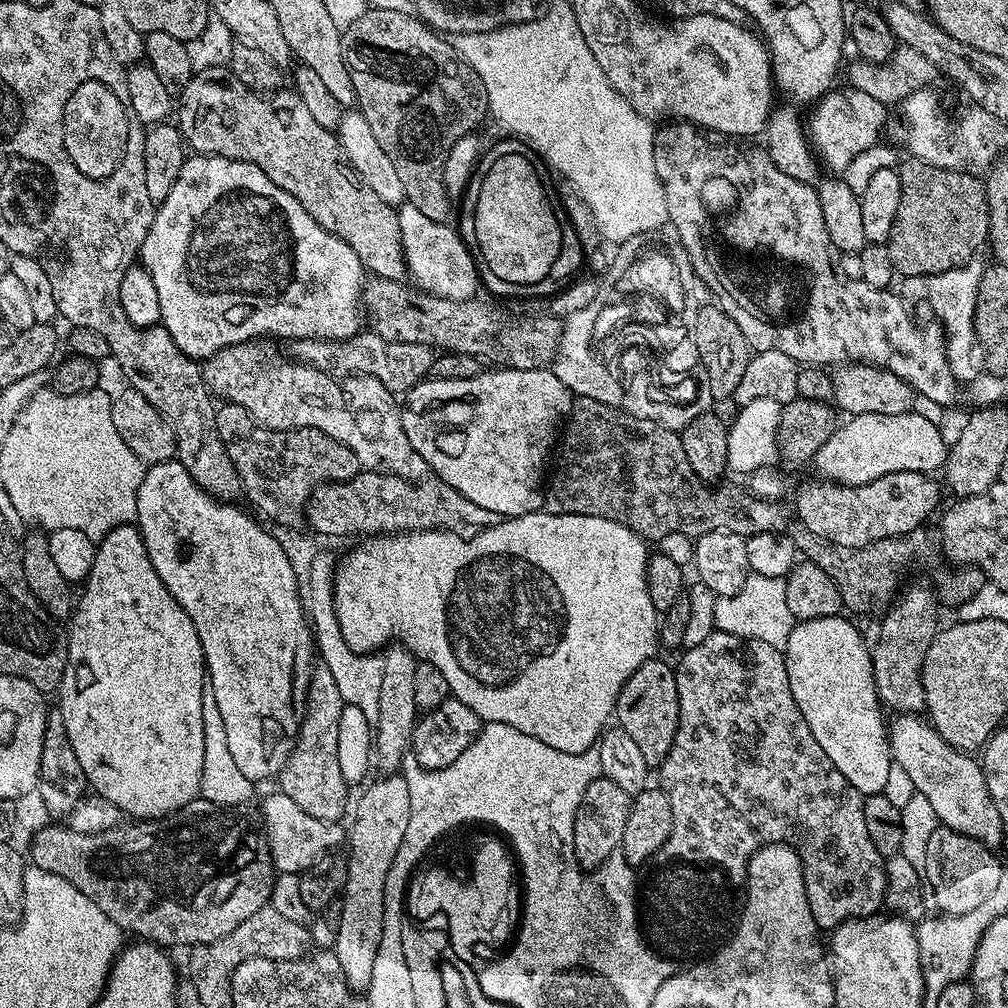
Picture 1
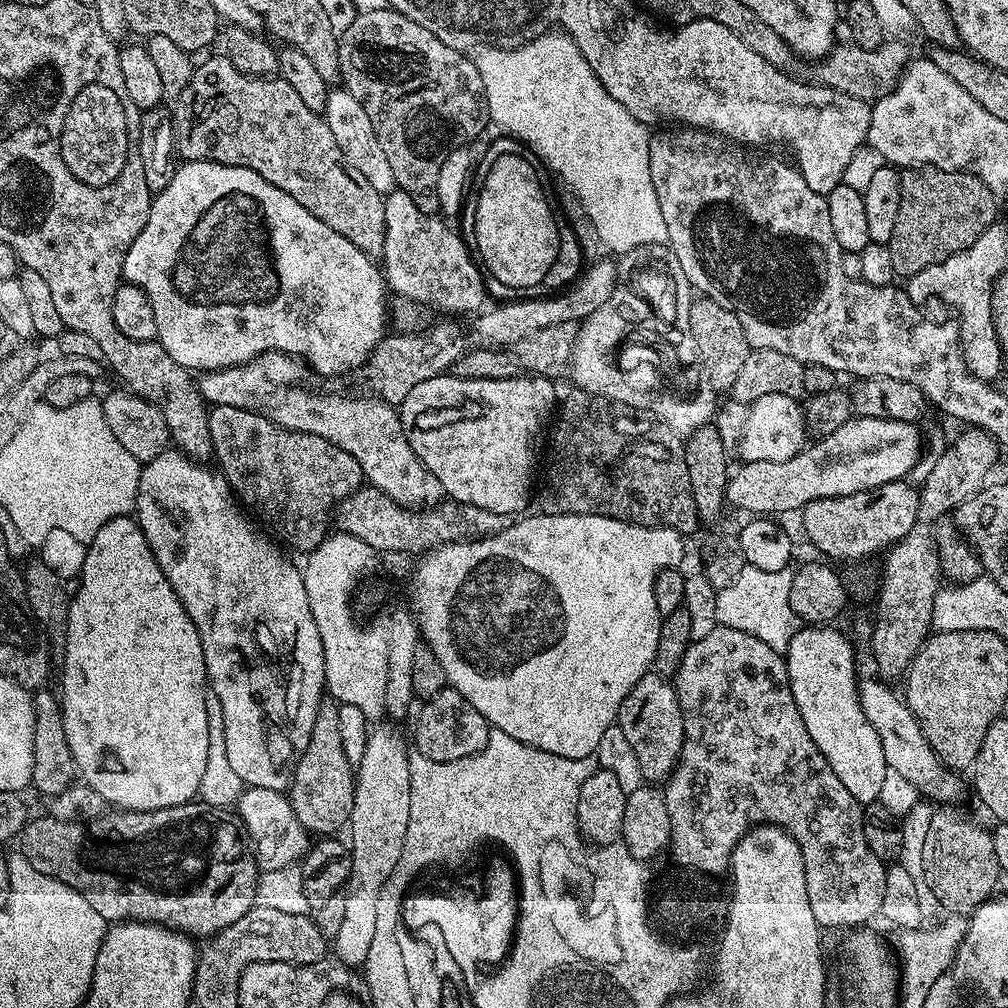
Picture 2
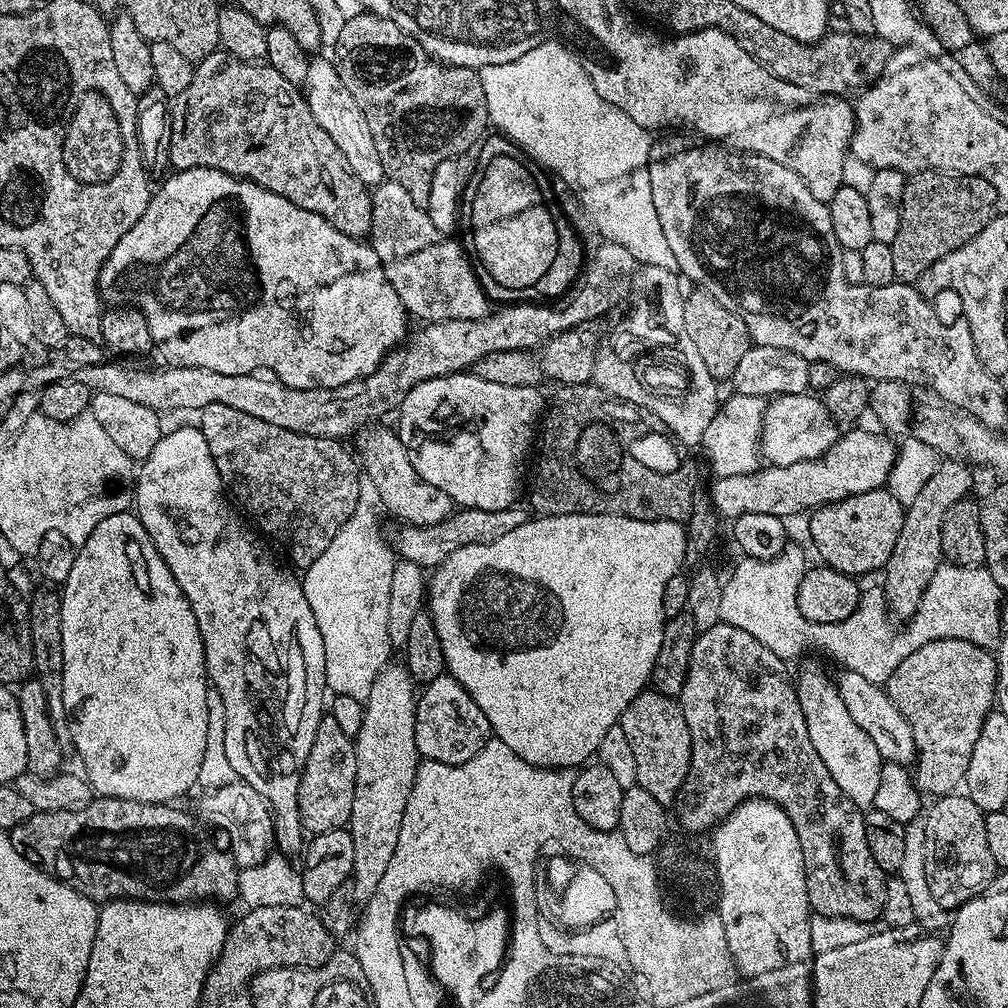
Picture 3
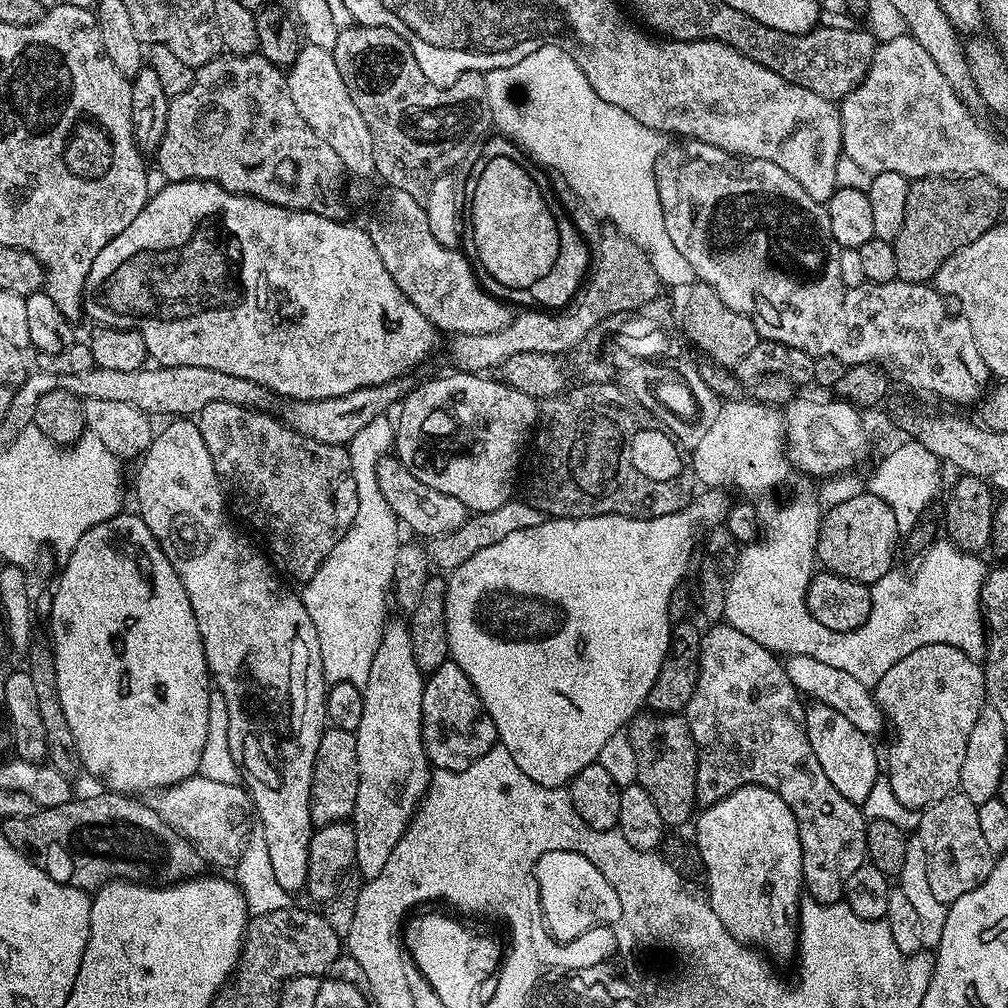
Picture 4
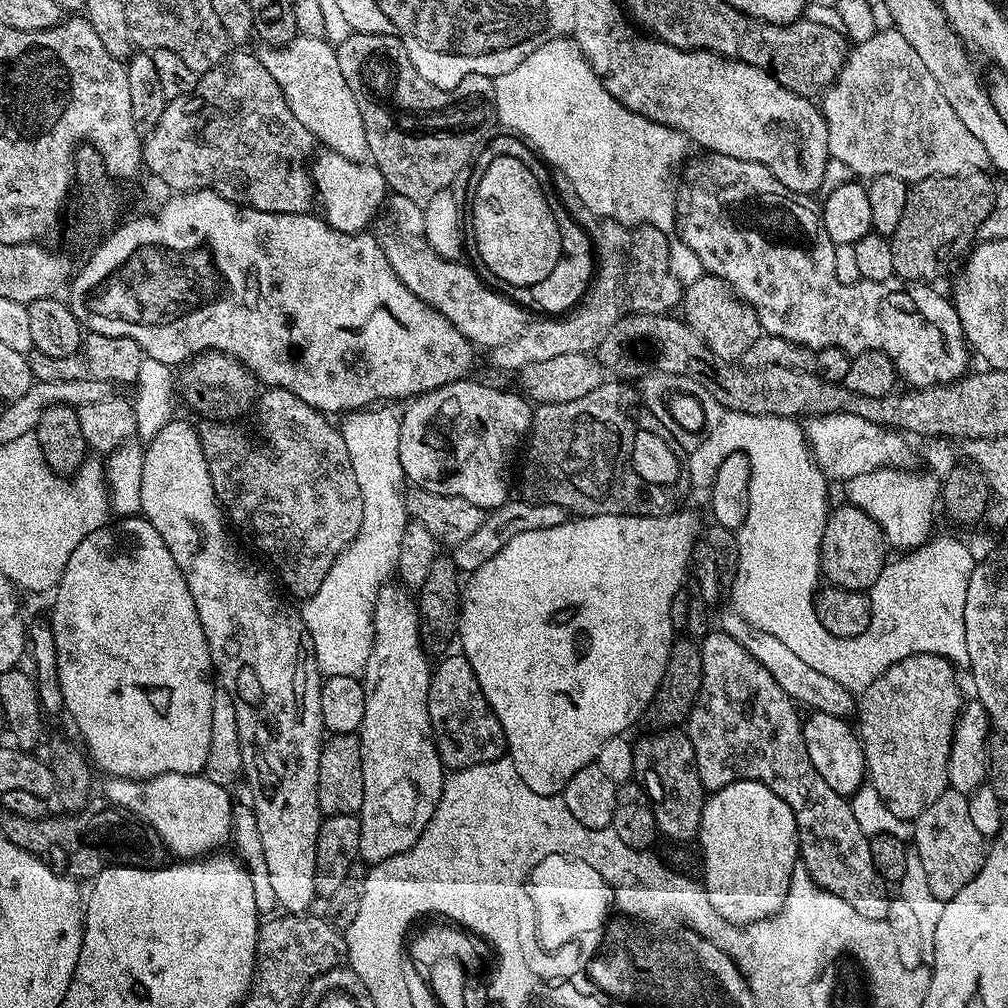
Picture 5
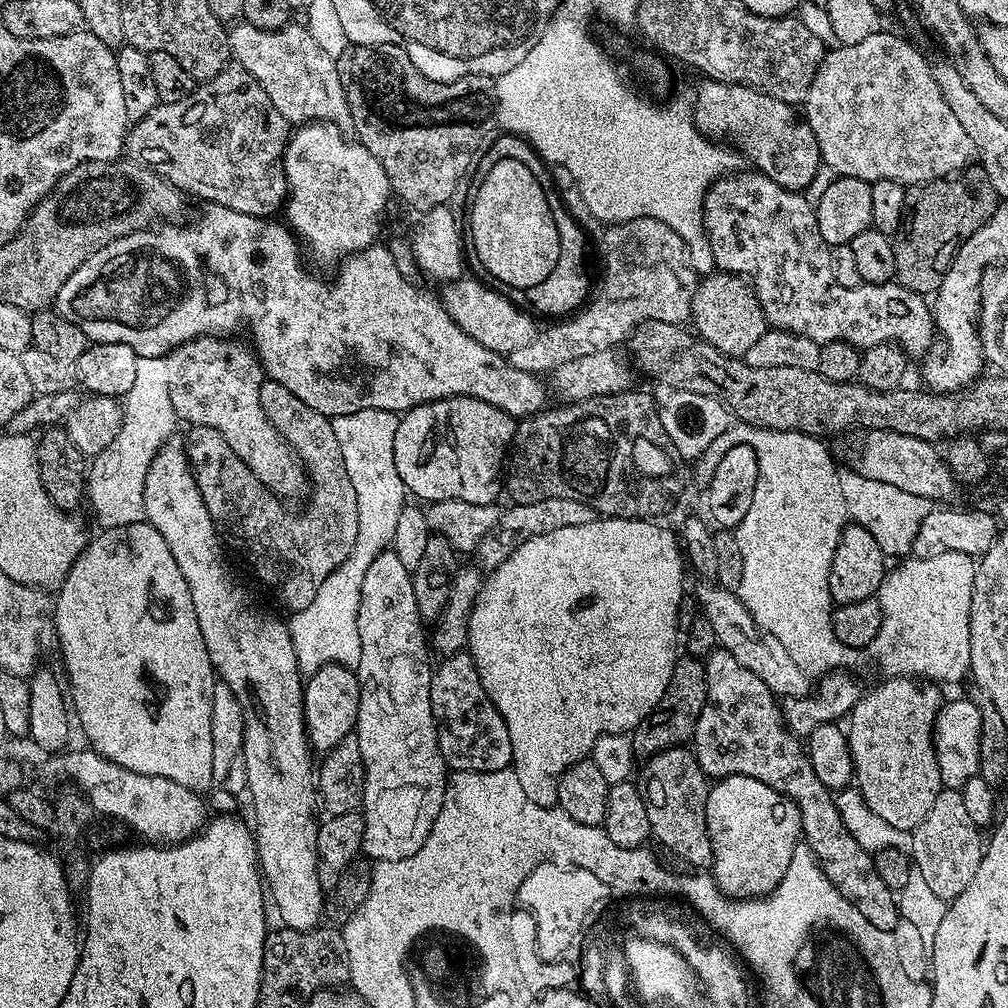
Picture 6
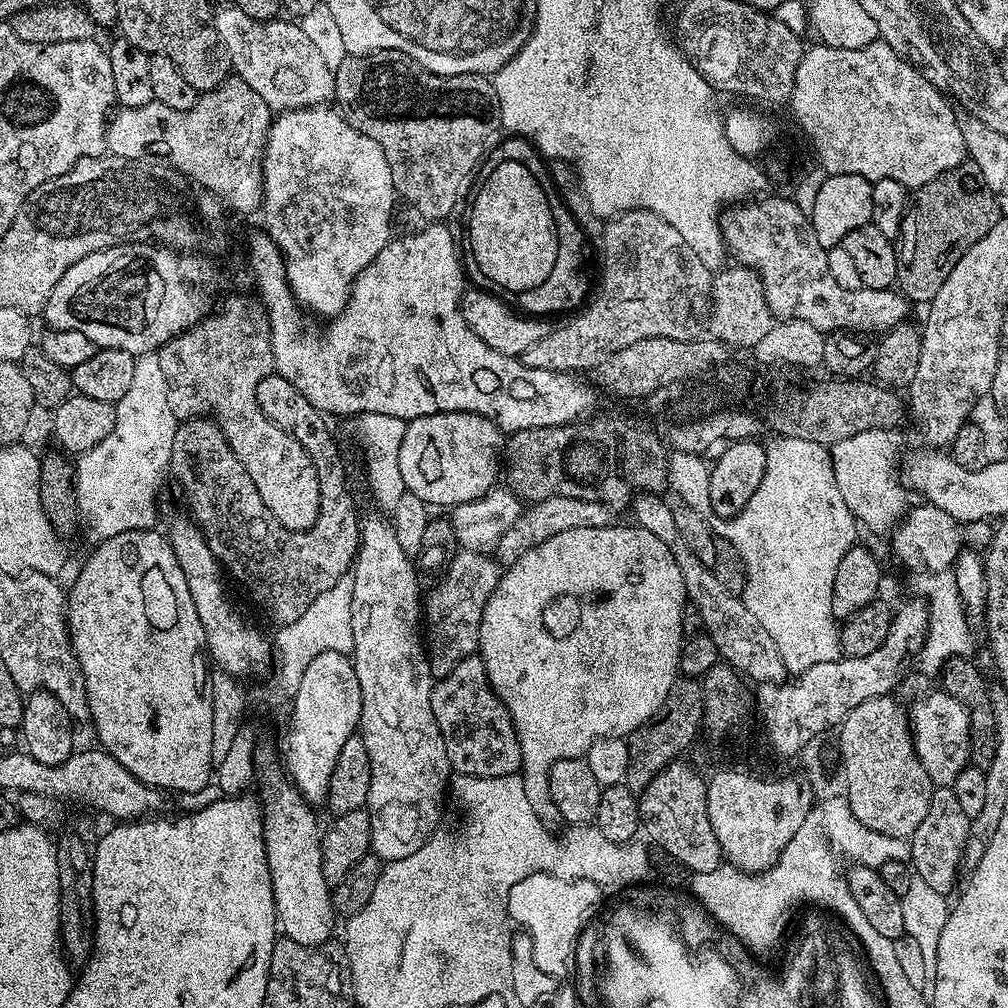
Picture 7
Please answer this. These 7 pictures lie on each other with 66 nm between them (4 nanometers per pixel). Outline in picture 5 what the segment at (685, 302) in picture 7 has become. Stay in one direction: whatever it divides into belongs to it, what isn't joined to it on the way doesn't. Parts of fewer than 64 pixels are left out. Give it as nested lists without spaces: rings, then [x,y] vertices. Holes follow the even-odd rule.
[[[600,220],[598,230],[594,233],[594,275],[588,291],[575,308],[559,318],[536,318],[533,322],[525,323],[522,334],[510,342],[502,342],[502,346],[490,349],[492,364],[504,372],[519,374],[530,362],[546,362],[562,354],[591,353],[603,335],[610,330],[614,322],[626,315],[639,312],[671,313],[672,307],[679,305],[682,300],[682,285],[670,270],[670,240],[665,233],[651,228],[648,224],[629,226],[620,224],[617,220]]]

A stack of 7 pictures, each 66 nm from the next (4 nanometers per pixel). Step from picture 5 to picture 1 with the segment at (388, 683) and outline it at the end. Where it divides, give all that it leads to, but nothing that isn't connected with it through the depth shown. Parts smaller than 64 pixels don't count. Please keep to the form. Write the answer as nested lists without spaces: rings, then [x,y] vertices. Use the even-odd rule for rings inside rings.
[[[384,774],[379,778],[363,789],[365,792],[360,796],[360,805],[352,820],[352,832],[350,828],[346,836],[348,873],[339,901],[340,925],[334,951],[346,982],[356,994],[367,993],[372,986],[374,958],[378,958],[384,929],[386,874],[390,874],[398,846],[402,846],[402,834],[406,834],[410,822],[410,790],[406,790],[403,775]]]

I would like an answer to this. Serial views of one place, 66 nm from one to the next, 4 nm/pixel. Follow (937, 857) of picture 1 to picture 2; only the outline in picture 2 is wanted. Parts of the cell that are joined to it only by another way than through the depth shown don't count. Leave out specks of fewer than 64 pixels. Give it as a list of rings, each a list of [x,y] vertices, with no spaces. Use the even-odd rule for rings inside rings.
[[[940,806],[933,811],[930,818],[930,830],[926,830],[926,843],[922,846],[922,862],[924,870],[923,883],[928,884],[932,896],[948,908],[952,914],[971,914],[978,905],[983,904],[997,891],[996,883],[1002,880],[998,858],[994,855],[994,842],[991,831],[980,824],[975,824],[968,816],[963,816],[956,806]]]

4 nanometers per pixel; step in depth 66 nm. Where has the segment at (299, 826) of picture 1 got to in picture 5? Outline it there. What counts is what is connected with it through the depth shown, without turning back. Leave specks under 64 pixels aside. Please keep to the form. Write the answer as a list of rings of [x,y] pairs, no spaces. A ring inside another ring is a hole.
[[[158,774],[145,780],[108,776],[105,781],[104,796],[108,799],[105,801],[155,830],[165,849],[176,855],[173,857],[203,858],[223,849],[220,847],[228,844],[233,835],[233,793],[210,782],[203,774]]]

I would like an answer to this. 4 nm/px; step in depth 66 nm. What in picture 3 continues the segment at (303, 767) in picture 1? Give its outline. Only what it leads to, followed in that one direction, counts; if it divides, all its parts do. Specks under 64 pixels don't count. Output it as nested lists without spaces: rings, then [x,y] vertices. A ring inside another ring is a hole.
[[[331,714],[325,715],[318,726],[314,746],[310,746],[310,758],[306,758],[298,786],[298,810],[305,833],[317,836],[326,830],[338,830],[347,825],[354,810],[354,782],[357,774],[353,737],[345,734]]]

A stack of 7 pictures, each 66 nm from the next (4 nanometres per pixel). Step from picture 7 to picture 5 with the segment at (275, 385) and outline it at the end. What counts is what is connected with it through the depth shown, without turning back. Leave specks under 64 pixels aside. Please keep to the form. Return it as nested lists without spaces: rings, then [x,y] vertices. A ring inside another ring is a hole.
[[[269,387],[259,393],[255,412],[268,443],[268,456],[260,448],[251,448],[243,434],[231,428],[231,423],[215,418],[199,421],[202,454],[208,463],[213,492],[227,519],[242,531],[253,532],[257,550],[272,563],[271,571],[278,577],[283,591],[303,602],[322,586],[322,578],[326,578],[338,554],[358,534],[358,526],[362,526],[362,490],[358,490],[358,478],[354,478],[354,466],[350,466],[350,454],[346,454],[344,435],[335,423],[328,422],[325,413],[311,408],[284,388]]]

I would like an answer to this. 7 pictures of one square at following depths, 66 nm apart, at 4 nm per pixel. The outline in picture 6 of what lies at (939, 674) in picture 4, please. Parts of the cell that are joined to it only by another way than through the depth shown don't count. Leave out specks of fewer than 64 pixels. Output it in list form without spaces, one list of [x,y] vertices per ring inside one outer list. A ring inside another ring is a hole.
[[[894,676],[881,681],[877,688],[872,688],[869,692],[867,689],[861,695],[846,720],[854,784],[864,800],[865,809],[871,815],[873,812],[882,823],[888,824],[884,826],[911,832],[918,826],[918,822],[922,822],[922,818],[926,818],[930,806],[934,806],[934,798],[938,798],[938,794],[942,791],[934,743],[936,713],[942,707],[942,699],[940,700],[938,689],[919,688],[916,685],[919,683],[907,676]]]

